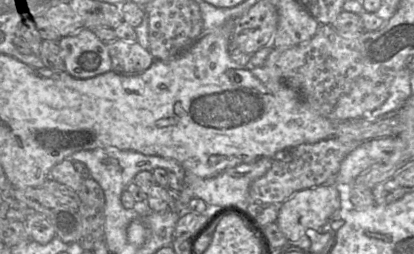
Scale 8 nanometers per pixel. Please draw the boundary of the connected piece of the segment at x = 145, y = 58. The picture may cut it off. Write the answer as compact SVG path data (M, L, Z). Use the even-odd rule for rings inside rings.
M116 38L108 44L112 70L123 74L136 74L147 70L156 60L148 49L137 41Z

